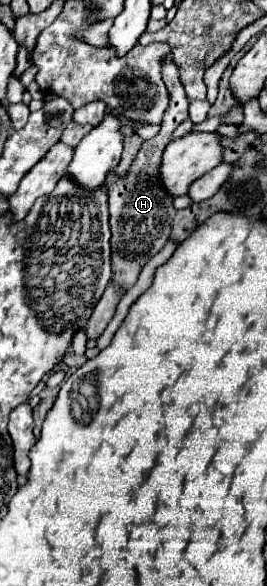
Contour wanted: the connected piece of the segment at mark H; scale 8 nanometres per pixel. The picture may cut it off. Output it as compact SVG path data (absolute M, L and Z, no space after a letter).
M171 54L163 60L163 82L171 94L171 110L167 110L167 116L161 124L161 132L143 144L139 150L139 156L135 158L135 164L129 168L125 180L119 180L115 172L109 172L107 188L109 188L109 226L111 226L111 248L113 248L113 276L119 276L119 284L123 288L131 288L137 282L137 276L147 260L151 260L167 242L171 232L171 216L175 216L173 200L167 198L167 192L157 182L157 168L159 168L159 156L163 154L163 148L171 140L171 132L187 120L187 106L189 100L185 96L183 84L179 80L179 70L173 64Z

